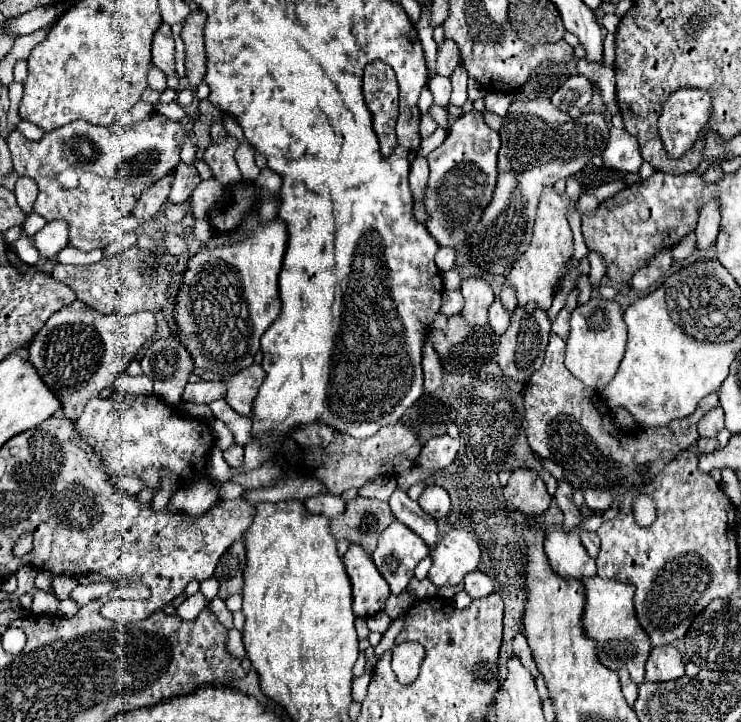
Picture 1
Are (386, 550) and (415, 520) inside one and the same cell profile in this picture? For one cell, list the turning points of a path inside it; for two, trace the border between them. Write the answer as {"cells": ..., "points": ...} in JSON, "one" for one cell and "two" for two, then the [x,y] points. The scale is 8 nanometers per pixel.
{"cells":"two","points":[[396,520],[399,520],[403,525],[409,527],[411,531],[417,533],[432,550]]}

